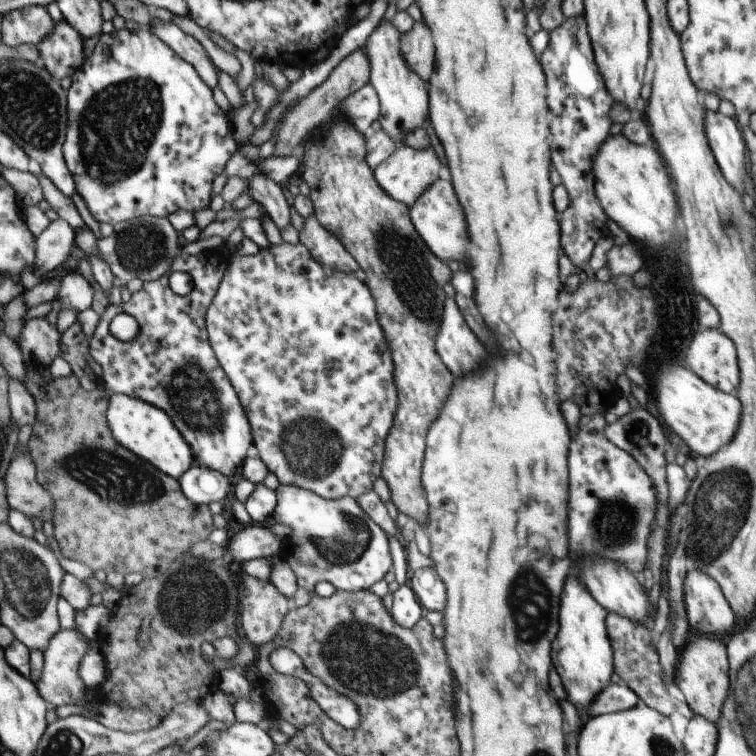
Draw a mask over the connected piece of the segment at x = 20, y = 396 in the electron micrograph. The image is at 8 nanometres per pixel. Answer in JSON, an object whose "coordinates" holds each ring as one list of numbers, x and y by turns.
{"coordinates":[[10,377,8,384,8,404,11,410,12,421,20,427,36,422,36,400,26,390,23,382,18,382]]}

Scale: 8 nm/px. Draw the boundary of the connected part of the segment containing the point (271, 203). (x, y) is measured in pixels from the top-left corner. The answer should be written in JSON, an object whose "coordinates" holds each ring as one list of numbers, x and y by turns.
{"coordinates":[[254,172,247,191,251,197,257,198,278,230,284,230,291,224,290,205,282,192,282,186,272,178,268,178,264,172]]}

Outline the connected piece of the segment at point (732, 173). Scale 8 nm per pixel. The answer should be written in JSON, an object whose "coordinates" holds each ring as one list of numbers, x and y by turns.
{"coordinates":[[704,110,704,130,720,172,728,184,744,193,746,142,736,120,714,110]]}

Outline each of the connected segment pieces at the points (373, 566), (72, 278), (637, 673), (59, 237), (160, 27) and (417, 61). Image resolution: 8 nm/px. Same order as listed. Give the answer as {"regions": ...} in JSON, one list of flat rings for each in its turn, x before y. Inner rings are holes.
{"regions":[[[280,485,275,493,276,508,271,520,292,528,290,536,285,539,286,545,282,547,282,555,291,565,298,587,306,588,314,594,315,586,325,581,332,584,337,591,358,592,370,589,393,568,388,535,356,504,355,498,344,496,338,500,326,500,310,490,292,485]],[[79,272,66,274,60,280,56,297,62,304,61,308,74,308,80,313,92,304,92,286]],[[614,612,606,615,605,622,606,632,608,632,612,646,615,673,626,682,628,688,633,690,646,705,657,710,660,714,669,717,674,712,678,712,680,716,690,720,694,713,690,710,685,699,680,697,675,687,668,686,664,682,659,654,650,643,650,627,646,623,640,624,640,622,628,620,628,618]],[[60,218,52,221,38,236,33,269,35,275,42,277,44,281,50,272,58,270,62,262,70,256,75,238,75,232,68,222]],[[152,17,150,29,161,37,170,48,176,50,186,61,189,61,201,78,213,90,218,87,218,68,209,58,204,46,198,39,178,28,172,21,164,22]],[[415,22,410,32,400,37,400,52,408,68,428,84,434,70,432,34,424,22]]]}

